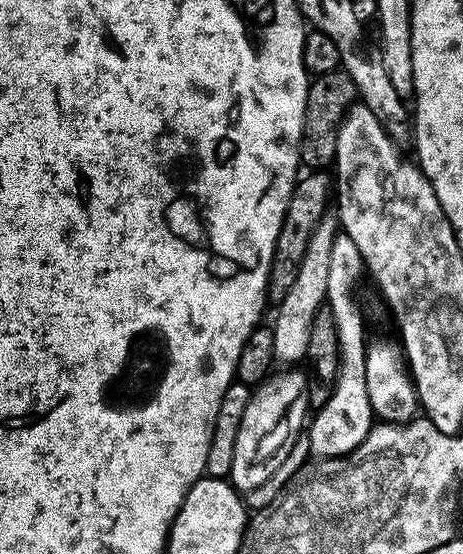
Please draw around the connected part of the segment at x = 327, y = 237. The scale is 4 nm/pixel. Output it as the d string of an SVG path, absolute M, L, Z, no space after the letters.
M334 213L325 214L316 226L315 232L307 246L307 252L300 264L299 274L291 290L276 305L277 317L271 321L273 329L273 354L282 365L293 366L297 361L304 361L308 355L311 338L311 327L315 314L324 305L327 294L327 279L330 274L331 246L334 238L339 234L339 221Z

